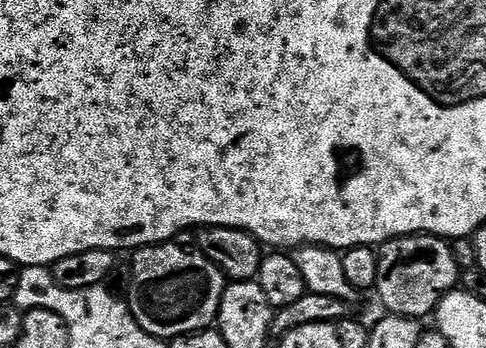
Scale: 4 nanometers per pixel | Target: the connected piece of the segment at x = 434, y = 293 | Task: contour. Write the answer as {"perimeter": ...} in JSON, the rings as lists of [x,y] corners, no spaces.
{"perimeter":[[[408,234],[405,238],[391,238],[379,247],[378,253],[378,280],[374,291],[375,297],[380,297],[380,302],[385,306],[387,313],[401,318],[414,318],[424,320],[436,309],[438,299],[447,294],[449,290],[457,289],[460,278],[460,266],[452,255],[452,250],[447,241],[437,238],[434,234]]]}

